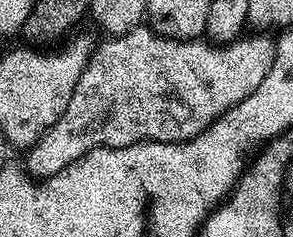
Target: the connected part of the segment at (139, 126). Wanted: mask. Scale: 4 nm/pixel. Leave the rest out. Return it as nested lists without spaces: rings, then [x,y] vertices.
[[[140,25],[134,27],[132,31],[126,31],[123,35],[108,38],[106,40],[108,43],[103,43],[100,47],[98,44],[94,48],[91,60],[87,63],[87,68],[81,73],[81,81],[77,81],[77,89],[73,89],[73,97],[69,97],[69,105],[65,109],[65,113],[61,113],[59,120],[26,152],[28,173],[36,175],[36,180],[46,181],[52,179],[54,175],[64,171],[71,163],[76,163],[82,155],[88,155],[97,147],[128,147],[134,143],[183,143],[186,139],[192,139],[194,135],[201,134],[210,123],[221,118],[230,107],[236,107],[241,101],[245,101],[245,97],[249,97],[249,93],[253,93],[253,89],[257,89],[257,85],[261,85],[261,81],[265,81],[265,73],[269,73],[269,69],[275,60],[277,43],[274,38],[270,39],[267,33],[259,34],[263,35],[251,35],[248,39],[236,37],[230,43],[216,45],[214,42],[204,41],[202,38],[173,39],[159,34],[150,26]]]

